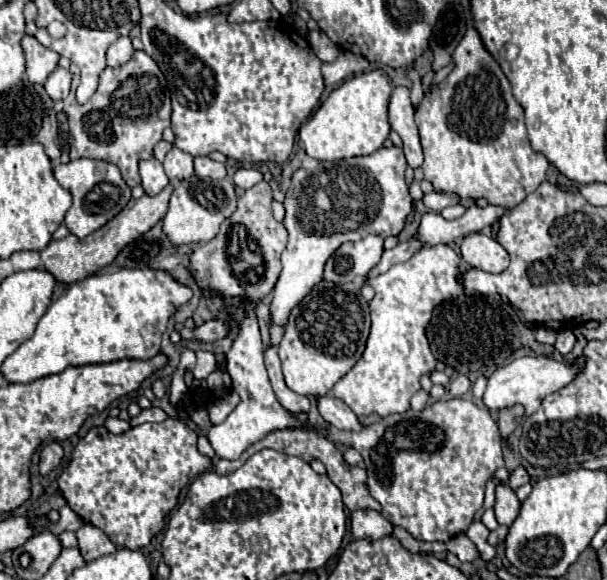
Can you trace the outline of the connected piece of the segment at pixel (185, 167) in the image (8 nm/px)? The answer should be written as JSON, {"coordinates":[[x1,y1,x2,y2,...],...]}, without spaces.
{"coordinates":[[173,146,163,160,163,168,165,168,165,174,169,176,169,180,173,180,173,182,187,180,189,176,193,176,193,156,179,150,177,146]]}

